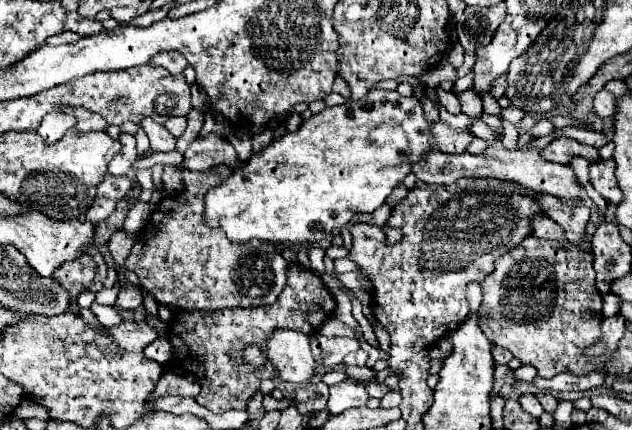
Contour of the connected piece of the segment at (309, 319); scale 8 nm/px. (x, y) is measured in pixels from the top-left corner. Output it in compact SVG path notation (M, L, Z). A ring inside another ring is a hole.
M291 265L287 268L286 288L274 304L260 308L222 308L222 310L178 310L168 324L168 340L172 346L172 364L178 366L184 374L194 376L200 384L200 394L196 402L206 406L214 414L228 410L246 410L248 400L260 390L260 380L272 380L278 376L278 370L268 360L266 344L272 332L276 330L296 330L306 336L318 332L318 326L324 324L336 312L336 300L320 285L321 278L310 268ZM256 344L266 362L262 366L252 366L244 360L246 346Z

